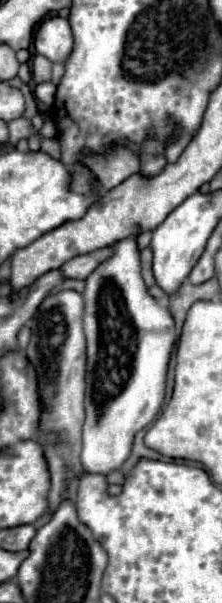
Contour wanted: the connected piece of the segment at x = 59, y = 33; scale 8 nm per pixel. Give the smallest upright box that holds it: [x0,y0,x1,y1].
[34,16,72,62]

